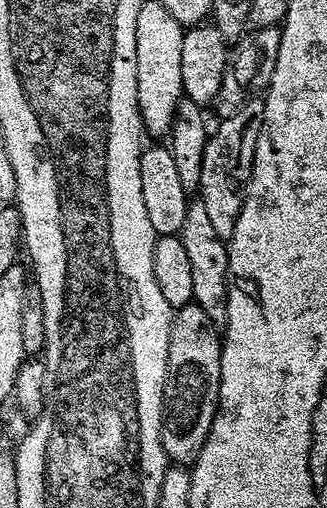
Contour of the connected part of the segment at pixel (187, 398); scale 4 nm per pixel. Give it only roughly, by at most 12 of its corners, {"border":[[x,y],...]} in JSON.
{"border":[[200,305],[174,310],[161,444],[192,464],[219,401],[222,342]]}

